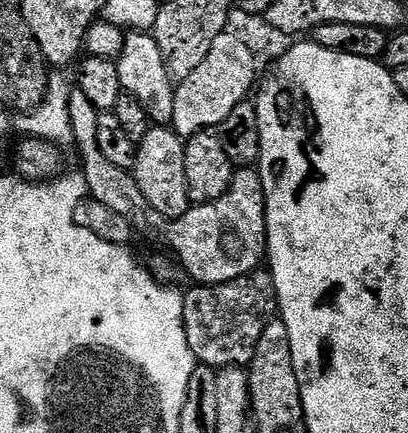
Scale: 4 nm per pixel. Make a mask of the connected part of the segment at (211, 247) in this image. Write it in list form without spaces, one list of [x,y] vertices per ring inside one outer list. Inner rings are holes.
[[[80,92],[70,96],[70,114],[74,126],[76,149],[81,149],[85,161],[83,173],[89,185],[89,194],[101,206],[114,210],[121,218],[134,222],[141,230],[158,234],[179,259],[180,265],[203,286],[218,286],[245,274],[252,274],[266,261],[267,235],[265,233],[265,193],[260,173],[253,168],[241,168],[233,175],[233,184],[219,200],[202,206],[190,205],[188,212],[181,218],[164,218],[143,196],[137,187],[136,177],[120,170],[107,155],[101,151],[97,139],[97,118],[99,112]],[[181,257],[181,258],[180,258]],[[185,265],[185,266],[184,266]]]

